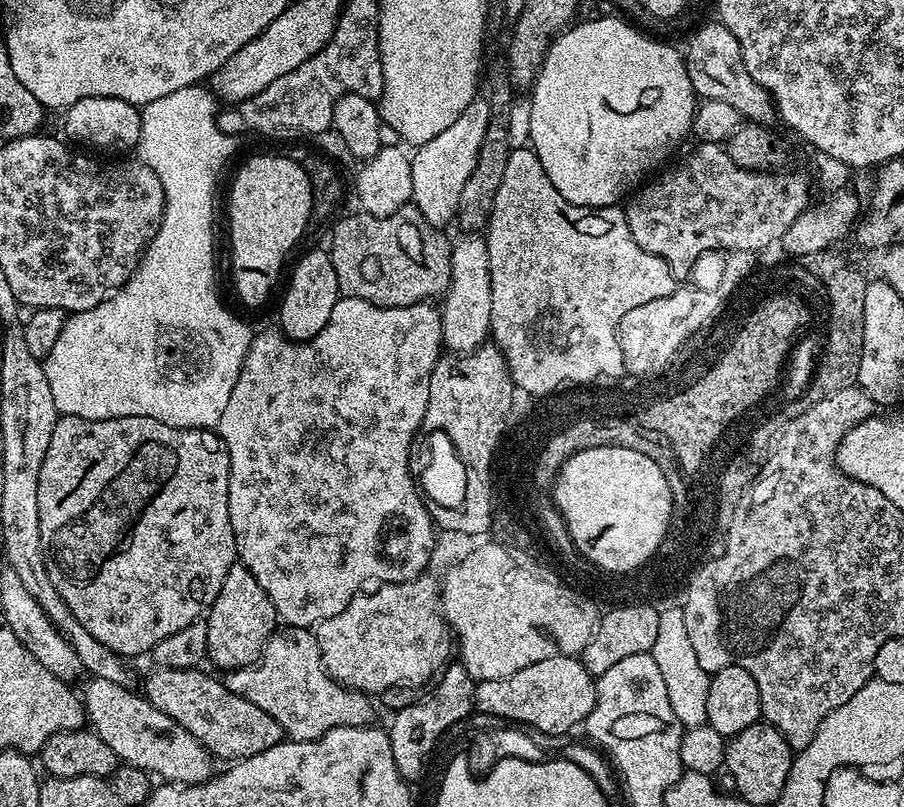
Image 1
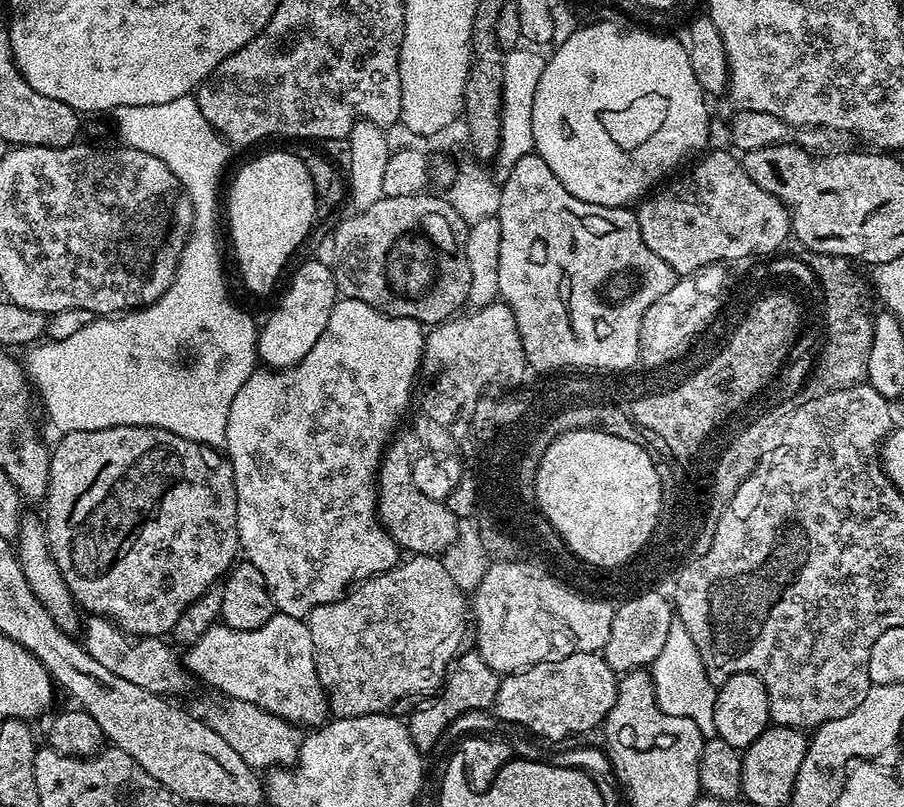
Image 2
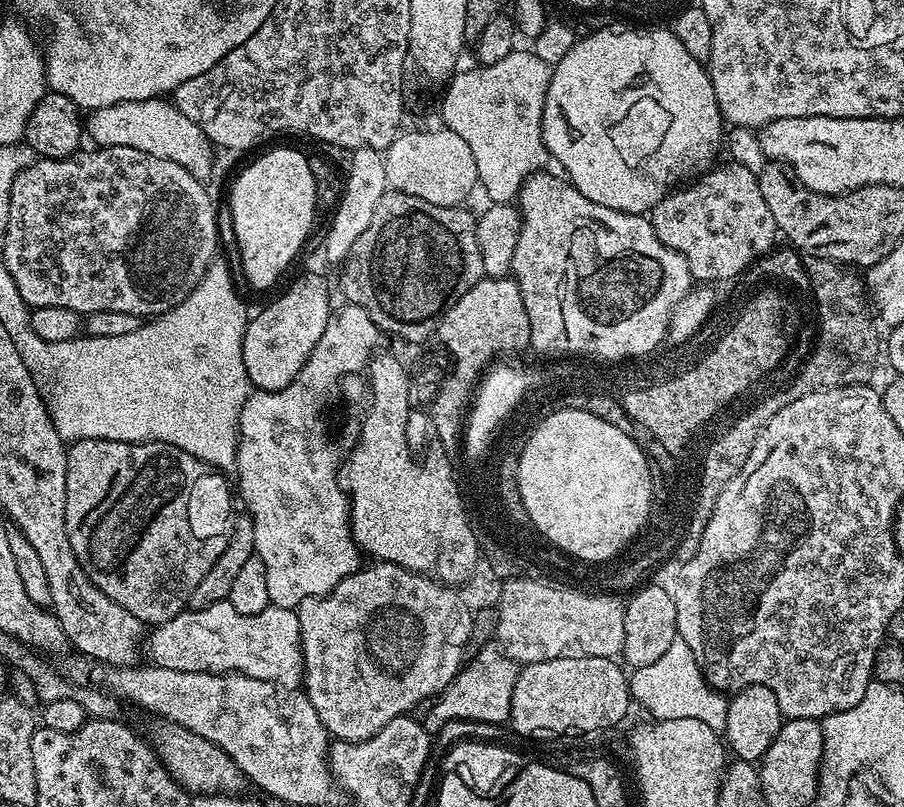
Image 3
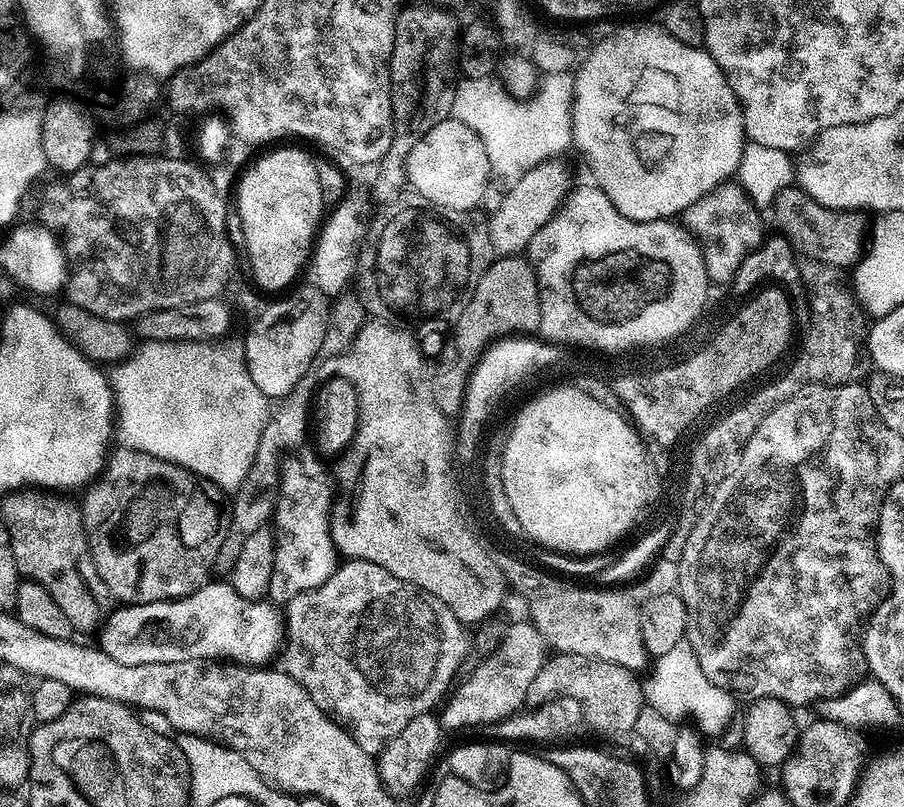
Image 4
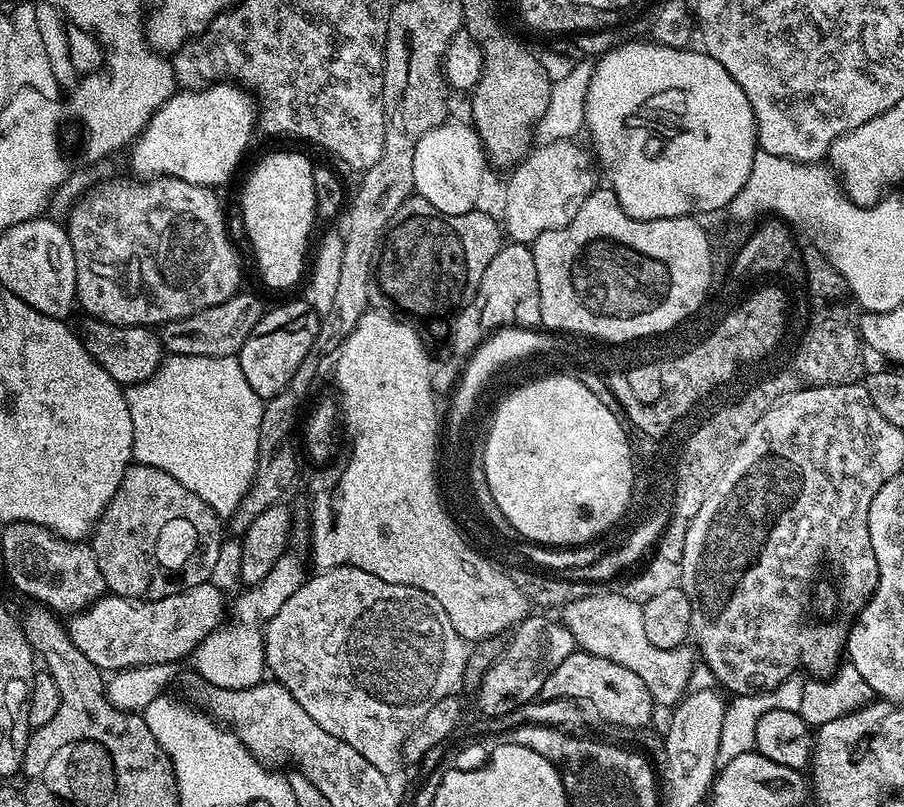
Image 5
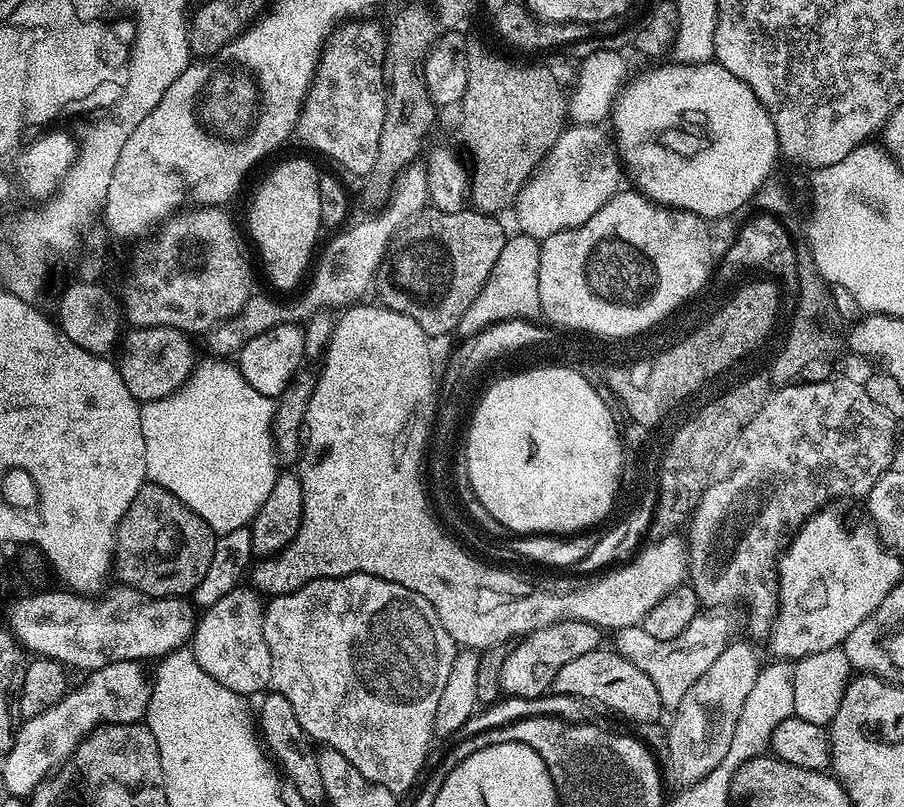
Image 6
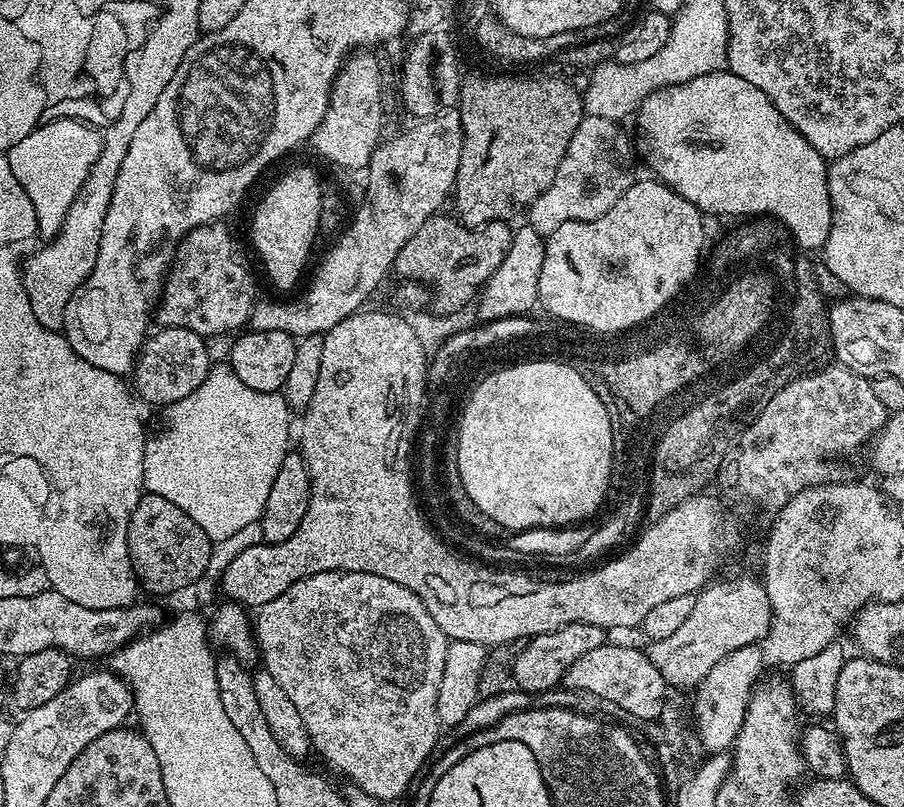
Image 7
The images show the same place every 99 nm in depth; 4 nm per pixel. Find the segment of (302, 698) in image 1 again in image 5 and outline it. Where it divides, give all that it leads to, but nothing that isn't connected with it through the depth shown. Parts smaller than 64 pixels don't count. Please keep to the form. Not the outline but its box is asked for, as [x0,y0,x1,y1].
[66,583,226,673]

